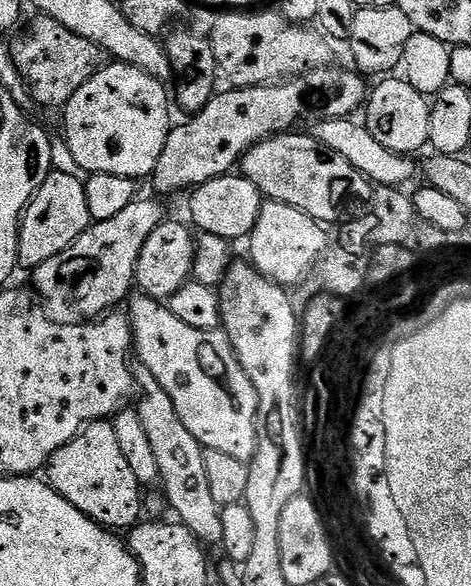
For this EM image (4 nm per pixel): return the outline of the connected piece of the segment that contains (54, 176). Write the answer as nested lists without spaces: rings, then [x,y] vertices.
[[[52,171],[19,218],[19,265],[33,271],[45,259],[61,255],[91,224],[83,181],[71,173]]]

